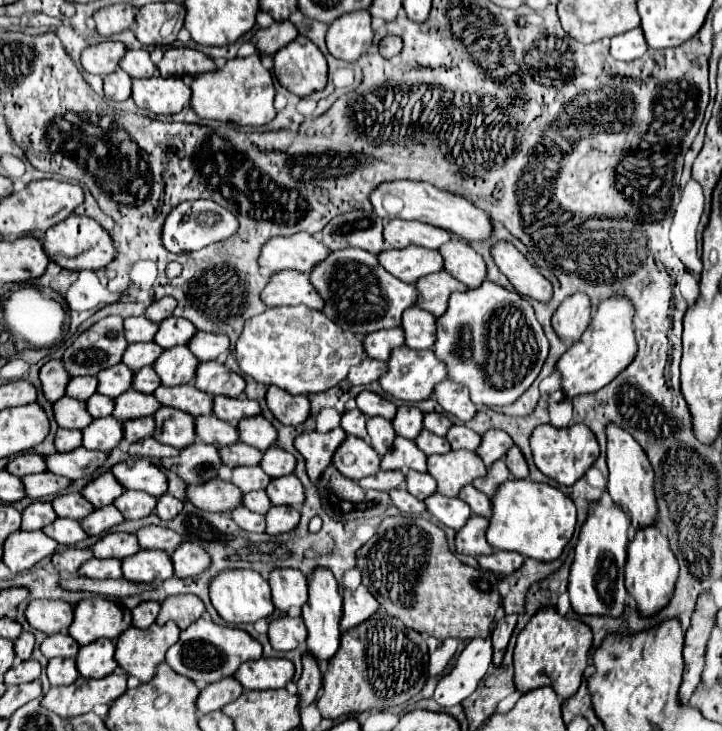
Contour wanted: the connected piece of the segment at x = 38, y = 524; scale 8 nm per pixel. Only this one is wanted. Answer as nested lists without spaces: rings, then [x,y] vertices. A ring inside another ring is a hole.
[[[34,501],[22,511],[22,529],[36,531],[36,529],[42,529],[44,525],[52,523],[54,519],[56,519],[56,513],[50,503]]]

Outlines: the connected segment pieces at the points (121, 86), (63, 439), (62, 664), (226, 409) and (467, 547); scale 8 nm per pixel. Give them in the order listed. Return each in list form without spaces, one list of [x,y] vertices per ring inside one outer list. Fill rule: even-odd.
[[[122,69],[104,77],[104,93],[110,101],[126,101],[130,97],[132,79]]]
[[[58,429],[54,437],[56,451],[72,451],[82,445],[82,433],[80,431],[70,431],[70,429]]]
[[[62,657],[50,659],[46,673],[48,673],[48,679],[52,685],[70,685],[80,677],[80,673],[76,669],[76,661],[74,659],[62,659]]]
[[[216,395],[212,413],[222,421],[238,423],[242,417],[258,415],[260,405],[258,405],[258,401],[252,401],[252,399],[242,399],[242,397],[238,397],[238,399],[222,399],[222,395]]]
[[[472,515],[466,525],[456,531],[456,551],[464,553],[464,555],[490,555],[494,551],[494,547],[490,547],[490,543],[486,541],[484,533],[488,527],[488,519],[486,517],[478,517]]]

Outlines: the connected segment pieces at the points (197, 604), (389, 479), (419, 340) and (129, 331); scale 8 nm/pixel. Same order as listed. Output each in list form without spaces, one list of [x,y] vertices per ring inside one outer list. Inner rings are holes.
[[[172,595],[162,601],[160,615],[156,619],[158,625],[164,625],[166,621],[176,621],[180,629],[190,627],[196,619],[200,619],[204,613],[204,603],[196,595]]]
[[[378,471],[376,475],[370,475],[366,479],[360,479],[358,485],[364,489],[378,489],[378,491],[392,491],[404,485],[404,473],[402,471]]]
[[[408,307],[402,315],[402,329],[410,349],[432,349],[436,341],[436,317],[418,307]]]
[[[140,315],[140,317],[126,317],[124,319],[124,327],[126,327],[126,341],[128,343],[152,341],[156,331],[158,331],[156,323],[152,323],[144,315]]]

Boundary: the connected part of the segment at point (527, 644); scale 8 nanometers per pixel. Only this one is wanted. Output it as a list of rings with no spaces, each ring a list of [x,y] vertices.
[[[540,607],[526,627],[520,631],[514,647],[514,681],[520,693],[538,687],[552,687],[562,699],[576,693],[582,681],[582,673],[588,665],[592,647],[590,627],[582,621],[560,615],[556,607]]]

